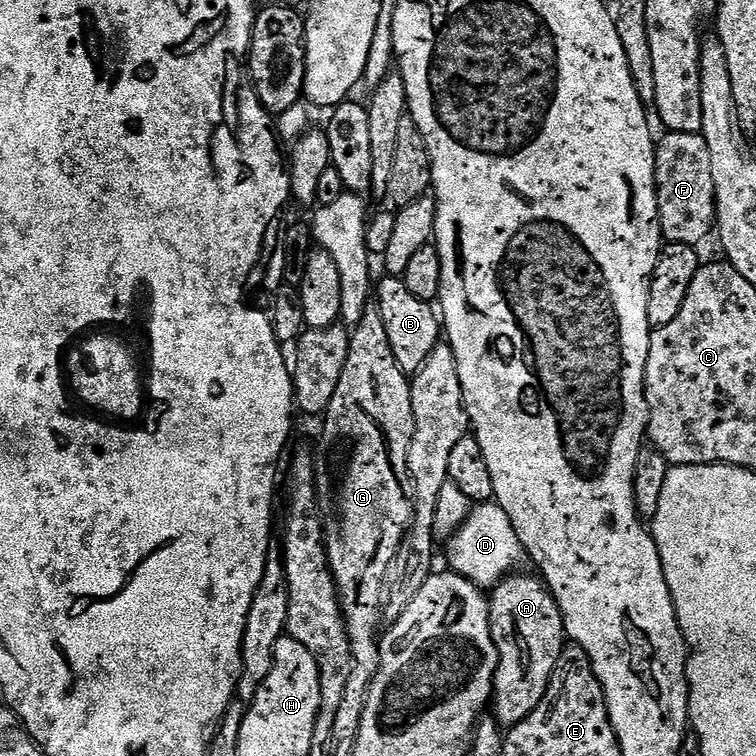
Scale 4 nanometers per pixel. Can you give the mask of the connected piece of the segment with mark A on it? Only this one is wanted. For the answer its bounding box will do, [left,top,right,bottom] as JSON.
[490,574,566,730]

